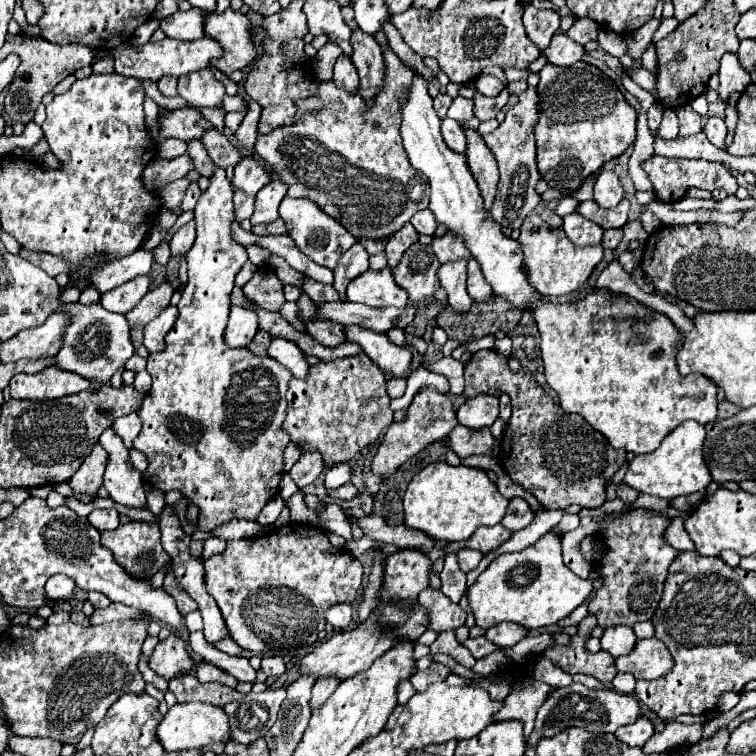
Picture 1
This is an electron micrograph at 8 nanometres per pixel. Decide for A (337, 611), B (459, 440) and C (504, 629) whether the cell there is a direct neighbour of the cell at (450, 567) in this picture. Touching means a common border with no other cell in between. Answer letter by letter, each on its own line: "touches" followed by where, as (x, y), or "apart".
A: apart
B: apart
C: apart

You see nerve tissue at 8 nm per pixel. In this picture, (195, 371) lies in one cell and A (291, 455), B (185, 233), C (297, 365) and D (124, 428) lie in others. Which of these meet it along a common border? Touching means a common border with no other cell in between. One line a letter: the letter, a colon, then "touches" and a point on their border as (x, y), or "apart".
A: touches (282, 457)
B: touches (194, 238)
C: touches (281, 364)
D: touches (140, 428)

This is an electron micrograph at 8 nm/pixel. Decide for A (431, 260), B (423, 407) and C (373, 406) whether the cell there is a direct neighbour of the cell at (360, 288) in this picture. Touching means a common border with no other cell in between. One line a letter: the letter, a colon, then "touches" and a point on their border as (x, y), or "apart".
A: touches (399, 285)
B: apart
C: apart

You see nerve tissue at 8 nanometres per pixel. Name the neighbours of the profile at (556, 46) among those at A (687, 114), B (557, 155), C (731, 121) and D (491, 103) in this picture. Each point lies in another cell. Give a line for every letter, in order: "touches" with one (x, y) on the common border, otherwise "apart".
A: apart
B: touches (563, 66)
C: apart
D: apart

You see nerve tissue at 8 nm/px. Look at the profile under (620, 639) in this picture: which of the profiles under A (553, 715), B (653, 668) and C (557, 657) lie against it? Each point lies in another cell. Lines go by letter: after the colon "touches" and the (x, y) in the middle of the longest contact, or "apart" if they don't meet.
A: apart
B: touches (628, 652)
C: touches (608, 652)

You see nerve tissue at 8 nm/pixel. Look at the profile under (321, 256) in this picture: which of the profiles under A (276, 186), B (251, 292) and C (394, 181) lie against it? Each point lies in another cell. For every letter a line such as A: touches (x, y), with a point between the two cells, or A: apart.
A: touches (279, 205)
B: apart
C: touches (325, 212)

